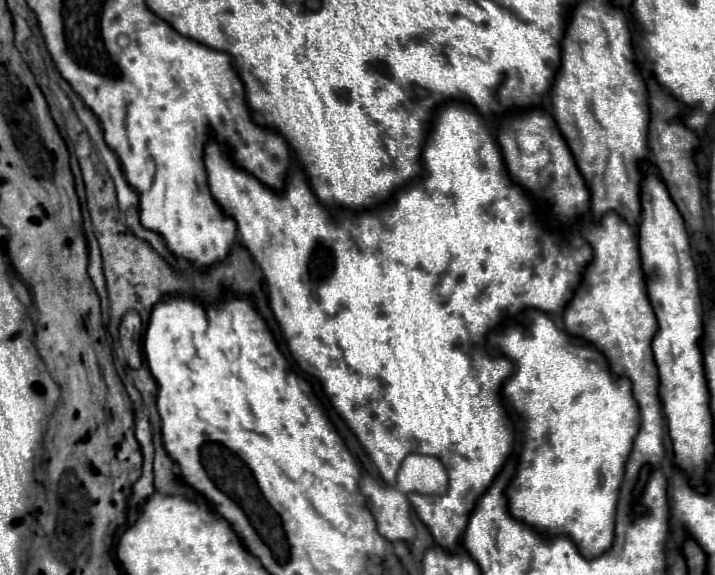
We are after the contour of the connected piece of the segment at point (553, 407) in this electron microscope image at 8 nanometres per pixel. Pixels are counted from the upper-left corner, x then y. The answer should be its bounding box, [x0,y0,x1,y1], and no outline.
[490,310,640,556]

